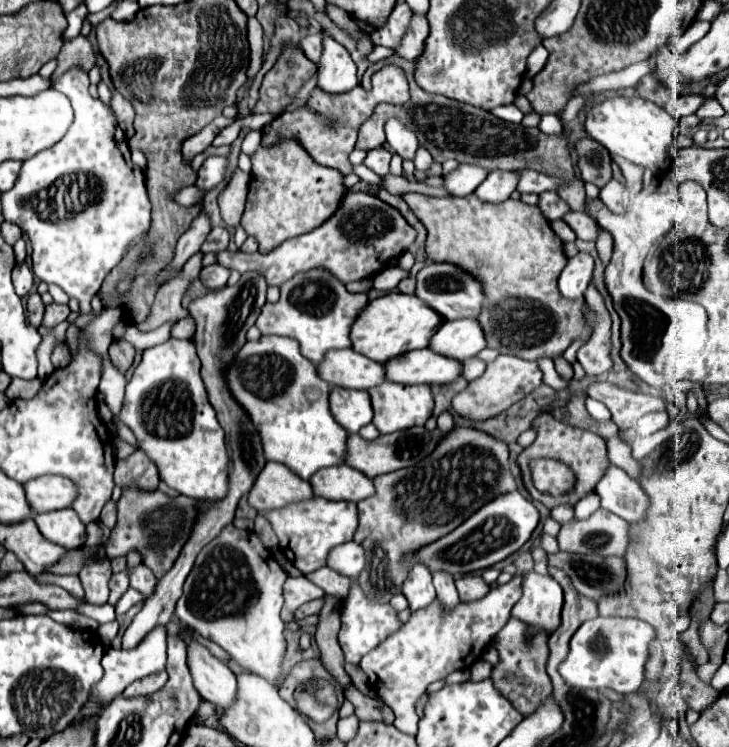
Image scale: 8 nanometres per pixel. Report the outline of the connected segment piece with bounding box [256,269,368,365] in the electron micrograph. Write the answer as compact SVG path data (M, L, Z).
M312 269L310 273L300 273L286 281L280 287L280 301L266 303L262 307L260 317L256 319L256 327L262 335L282 335L292 337L300 343L302 355L312 363L324 361L324 355L330 349L348 349L350 327L368 305L368 295L348 293L346 287L330 273L322 273L322 269Z

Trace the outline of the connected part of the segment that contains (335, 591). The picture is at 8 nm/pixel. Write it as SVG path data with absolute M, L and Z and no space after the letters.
M322 567L320 571L314 571L314 573L306 573L304 575L306 579L310 579L312 583L316 583L318 587L322 587L328 595L336 597L342 601L342 597L346 597L348 593L348 587L350 587L350 579L338 575L336 571L332 571L330 567Z

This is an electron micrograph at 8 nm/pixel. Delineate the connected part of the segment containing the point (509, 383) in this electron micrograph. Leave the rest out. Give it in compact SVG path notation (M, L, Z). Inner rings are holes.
M498 355L496 361L488 363L482 377L470 381L470 385L452 399L452 409L470 419L488 419L524 399L524 395L532 393L536 387L540 387L540 383L542 371L534 361L526 361L514 355Z

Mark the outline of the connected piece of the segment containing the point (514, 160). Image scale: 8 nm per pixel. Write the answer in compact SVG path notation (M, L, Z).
M390 57L386 61L380 63L372 63L360 85L364 89L370 87L370 77L386 67L394 63L396 67L402 67L410 85L410 101L404 105L392 105L392 103L380 103L376 105L374 113L370 115L368 121L362 123L360 127L360 135L358 135L358 143L356 149L362 151L370 151L378 145L386 143L386 135L384 135L384 121L390 115L396 115L402 119L402 123L412 129L418 135L418 141L422 147L426 147L430 151L430 155L442 163L446 159L456 159L458 163L474 163L480 165L488 171L494 169L502 169L502 171L518 171L518 169L536 169L544 175L550 177L558 177L562 181L562 187L558 189L558 195L572 207L572 211L584 211L586 207L586 193L584 193L584 181L574 177L574 161L570 159L570 147L568 147L568 135L562 131L558 135L544 135L540 129L536 127L524 127L524 125L514 125L514 123L506 123L502 119L496 119L490 111L454 101L454 99L446 99L442 95L432 95L426 93L424 89L420 89L414 81L414 63L406 61L402 57Z

